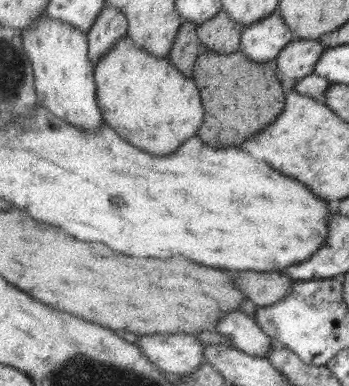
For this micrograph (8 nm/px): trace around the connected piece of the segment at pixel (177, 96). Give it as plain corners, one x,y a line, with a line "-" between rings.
126,34
102,55
96,66
93,66
93,70
95,97
103,122
111,126
116,134
132,146
146,150
150,154
167,155
176,150
184,139
196,134
197,126
204,116
199,90
192,78
172,66
168,58
158,58
140,50
140,47
137,47

